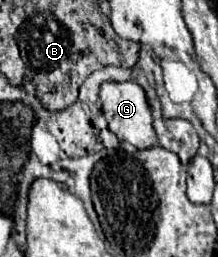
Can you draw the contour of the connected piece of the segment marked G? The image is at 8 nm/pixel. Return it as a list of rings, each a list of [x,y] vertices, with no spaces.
[[[129,80],[129,82],[105,82],[101,86],[99,98],[101,98],[101,112],[107,120],[107,126],[119,140],[129,142],[139,150],[151,148],[157,144],[157,136],[155,136],[155,130],[151,124],[153,122],[151,110],[149,110],[145,92],[137,82],[133,82],[133,80]]]

